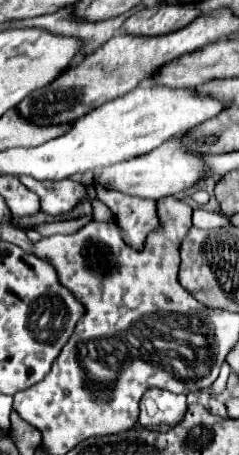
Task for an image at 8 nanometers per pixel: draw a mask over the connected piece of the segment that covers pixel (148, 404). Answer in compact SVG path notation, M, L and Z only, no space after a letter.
M149 389L141 399L139 423L149 425L177 425L187 411L185 395L165 389Z

